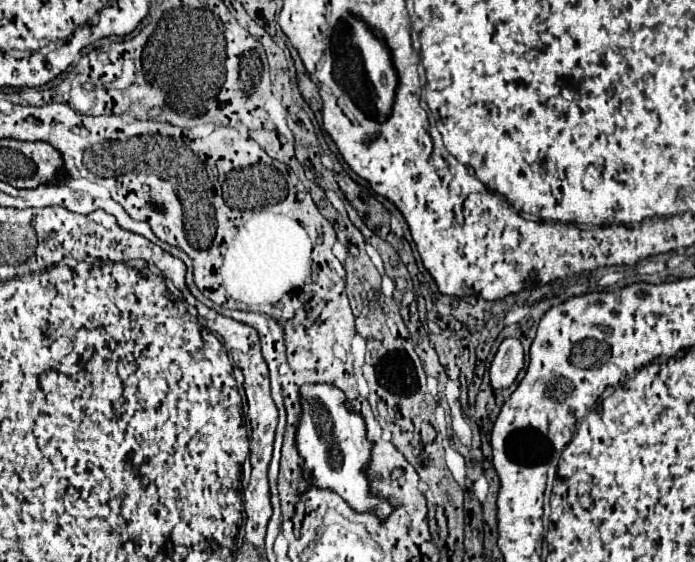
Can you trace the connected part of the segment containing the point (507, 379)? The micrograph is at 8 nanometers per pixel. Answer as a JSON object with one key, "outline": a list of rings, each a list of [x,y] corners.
{"outline":[[[516,337],[504,339],[490,363],[490,385],[494,389],[510,387],[522,367],[524,367],[522,343]]]}

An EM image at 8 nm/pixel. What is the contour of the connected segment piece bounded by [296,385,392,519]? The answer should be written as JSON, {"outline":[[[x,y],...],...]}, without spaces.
{"outline":[[[304,385],[300,389],[300,403],[302,419],[296,433],[296,447],[304,457],[304,475],[308,483],[336,491],[356,511],[372,509],[378,513],[378,517],[388,517],[388,513],[392,513],[392,505],[370,493],[368,477],[364,473],[372,449],[366,439],[364,419],[348,411],[344,393],[340,393],[340,389],[334,385]]]}

